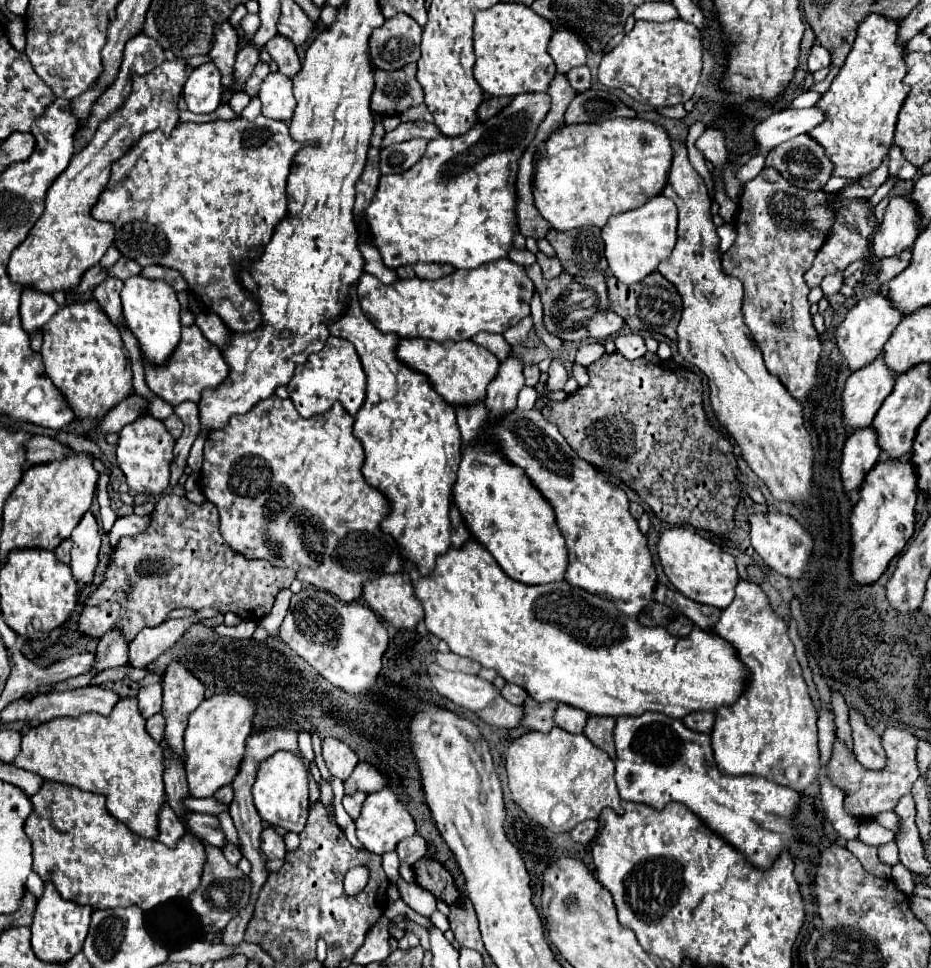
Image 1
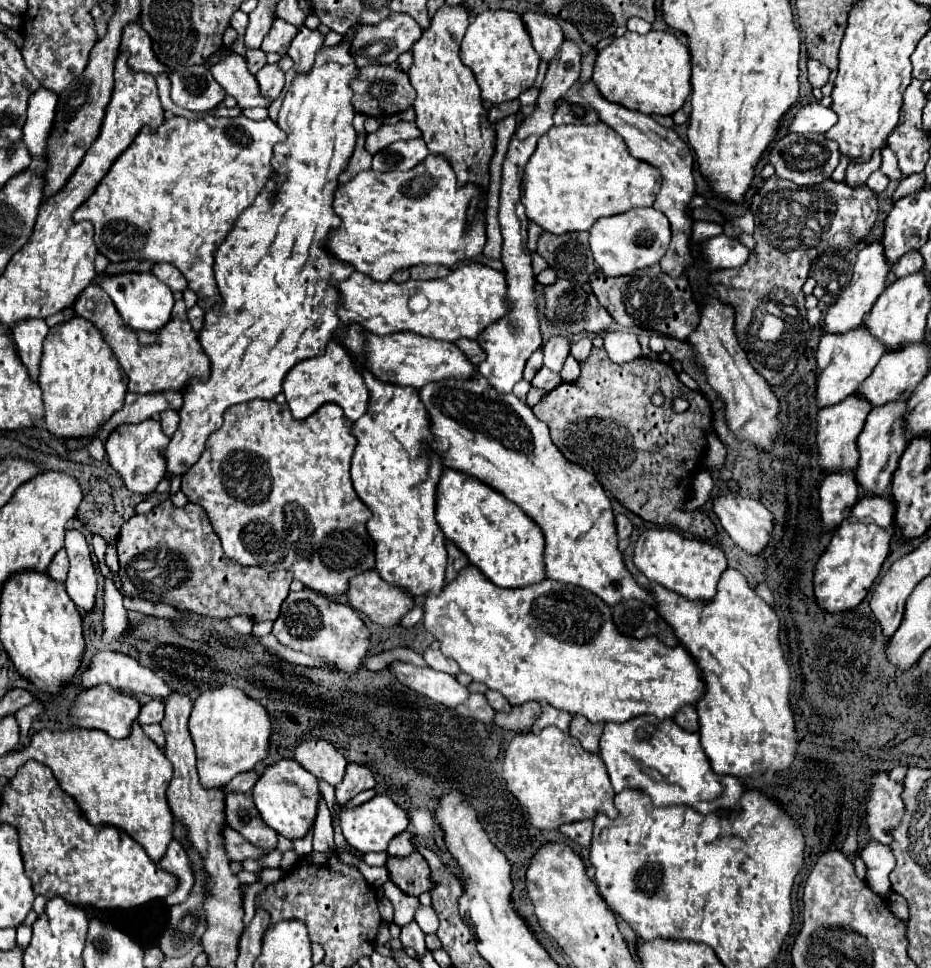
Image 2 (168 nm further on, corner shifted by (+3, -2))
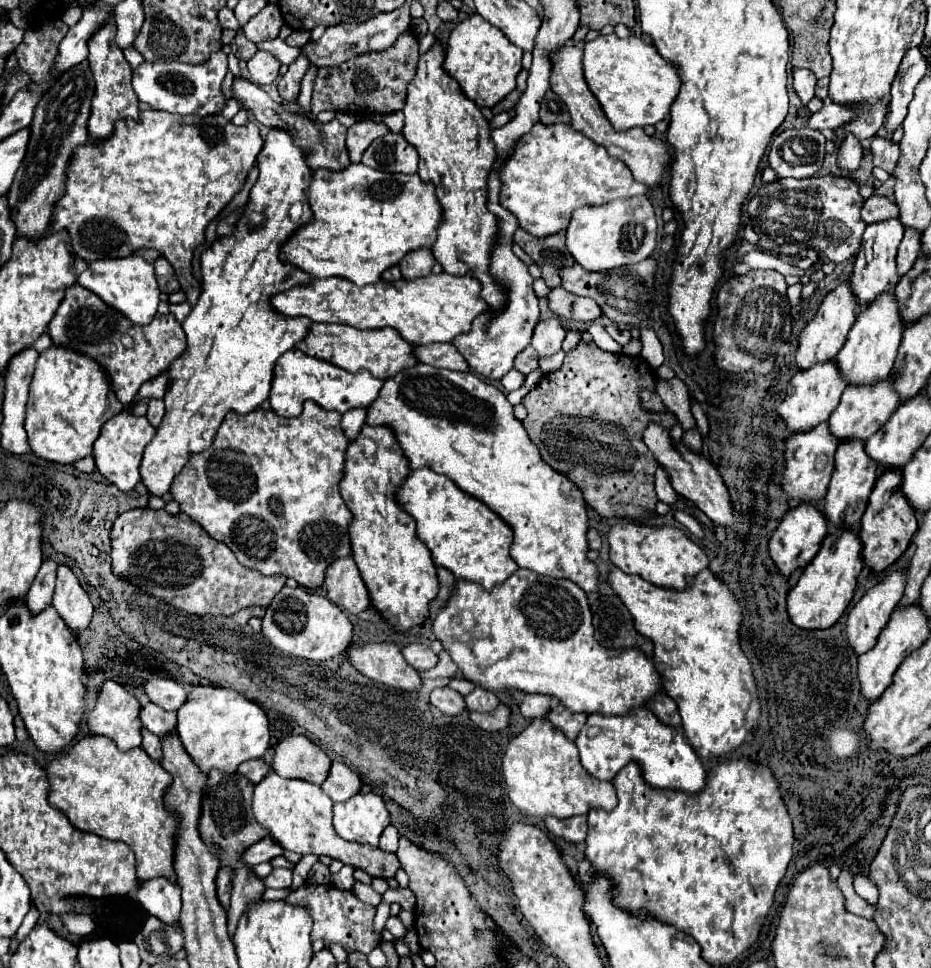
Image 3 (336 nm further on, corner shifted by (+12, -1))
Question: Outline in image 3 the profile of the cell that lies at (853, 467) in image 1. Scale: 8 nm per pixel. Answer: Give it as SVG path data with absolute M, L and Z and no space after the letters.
M801 504L795 510L787 512L787 516L781 520L781 524L777 526L777 530L773 532L773 536L769 540L769 556L775 562L775 566L783 578L789 578L795 570L805 568L815 558L815 554L819 552L821 542L827 534L827 526L829 524L817 506Z

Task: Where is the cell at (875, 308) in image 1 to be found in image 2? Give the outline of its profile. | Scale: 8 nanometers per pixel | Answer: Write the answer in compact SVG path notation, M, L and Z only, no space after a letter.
M866 325L854 327L852 331L846 333L822 333L818 351L816 351L816 361L818 361L818 391L816 391L816 401L818 407L828 407L834 403L840 403L846 395L854 393L862 381L870 375L870 371L876 367L880 361L882 353L886 351L884 343L874 337Z

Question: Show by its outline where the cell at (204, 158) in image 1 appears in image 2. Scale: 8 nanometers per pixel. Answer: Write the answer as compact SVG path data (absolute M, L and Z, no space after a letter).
M208 115L194 121L172 117L156 131L144 127L134 143L114 161L88 201L78 207L74 221L88 219L94 225L94 241L100 253L112 263L128 259L172 263L188 279L188 287L198 295L198 307L210 311L222 301L214 279L214 251L222 245L234 229L236 219L254 203L266 183L270 179L280 183L272 167L274 145L280 141L286 141L286 133L276 121L252 121L242 115L236 119Z

